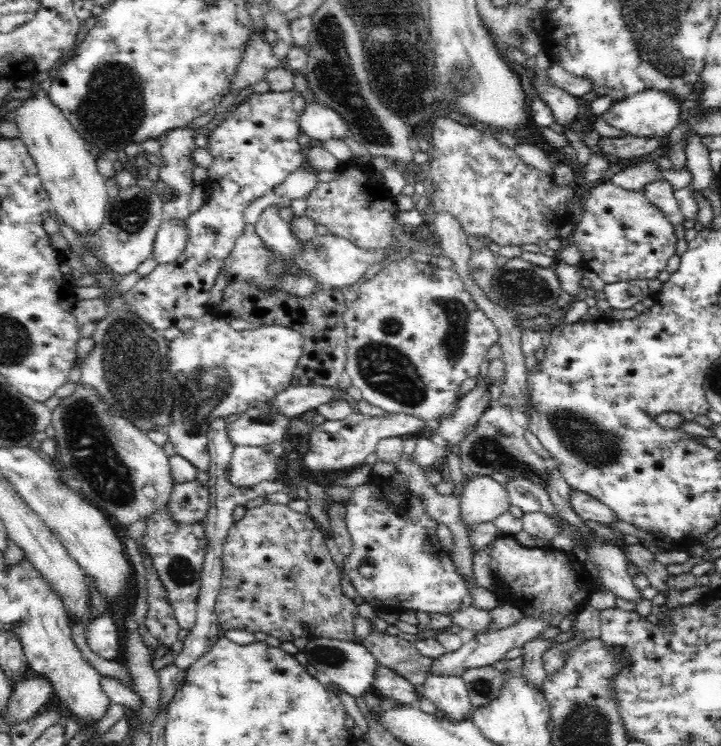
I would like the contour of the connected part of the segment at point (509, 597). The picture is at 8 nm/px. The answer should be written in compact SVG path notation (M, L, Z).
M510 535L498 536L492 546L490 568L496 582L494 593L499 604L510 602L524 609L523 618L546 616L552 627L559 627L562 619L582 610L581 606L594 591L585 565L571 553L554 547L525 547Z

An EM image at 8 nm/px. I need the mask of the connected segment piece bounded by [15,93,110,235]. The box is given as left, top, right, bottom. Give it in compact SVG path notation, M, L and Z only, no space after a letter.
M39 93L15 108L15 123L20 130L20 139L28 148L44 189L49 194L54 209L51 213L76 233L93 235L106 220L110 199L105 179L97 170L97 159L90 153L85 141L72 128L64 113L50 101L50 97Z

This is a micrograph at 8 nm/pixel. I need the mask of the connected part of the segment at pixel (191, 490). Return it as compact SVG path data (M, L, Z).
M190 481L175 483L167 502L172 519L178 523L202 522L209 509L209 488Z

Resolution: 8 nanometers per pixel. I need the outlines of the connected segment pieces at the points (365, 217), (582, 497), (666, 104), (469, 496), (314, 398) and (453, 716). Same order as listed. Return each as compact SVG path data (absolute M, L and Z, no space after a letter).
M352 158L342 165L337 172L337 180L320 183L306 198L308 207L305 216L312 218L318 225L325 226L332 235L343 236L362 250L385 249L396 239L393 229L396 227L397 205L390 196L383 182L373 178L376 171L371 164L366 166L361 160Z
M572 488L568 493L570 493L568 501L570 501L572 509L578 513L580 518L592 520L592 522L598 522L598 524L604 524L604 526L609 527L616 522L617 518L614 511L604 503L596 500L596 498Z
M646 89L639 93L633 94L623 99L618 99L611 104L609 110L602 114L602 120L608 122L608 124L622 130L626 135L635 136L635 138L666 138L669 133L674 129L676 124L680 121L680 99L672 93L666 91L660 91L656 89Z
M489 475L467 480L460 495L460 516L469 530L476 523L490 522L510 508L506 487Z
M290 385L274 398L270 398L266 404L292 420L309 411L316 411L318 406L328 404L331 400L334 400L334 393L330 387Z
M429 672L423 685L423 697L430 699L436 705L436 710L444 711L444 719L454 722L470 718L470 712L474 709L463 678Z

